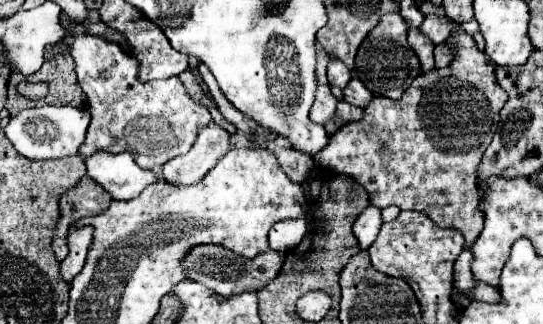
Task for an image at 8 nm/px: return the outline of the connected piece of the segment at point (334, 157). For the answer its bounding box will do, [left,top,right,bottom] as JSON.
[314,23,508,247]

